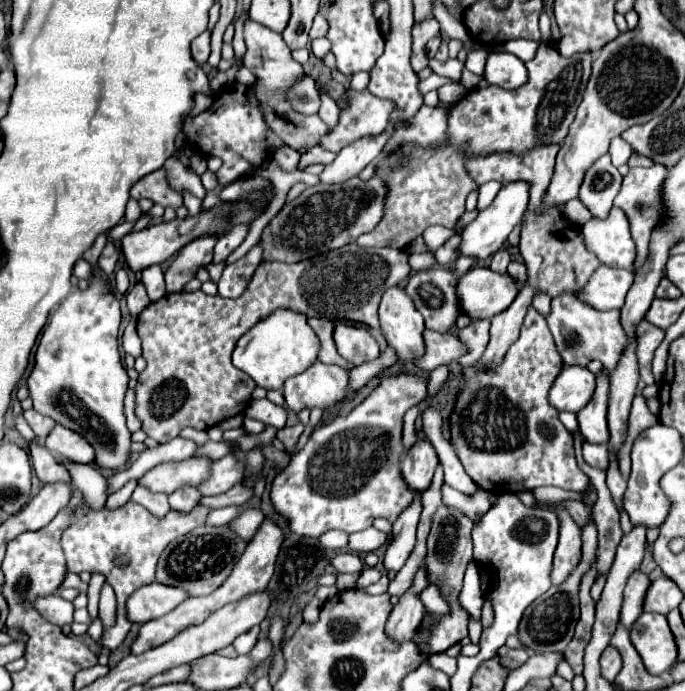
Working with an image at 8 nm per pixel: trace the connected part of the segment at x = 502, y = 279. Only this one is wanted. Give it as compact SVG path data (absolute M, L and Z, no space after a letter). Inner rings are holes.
M474 267L464 277L458 279L458 299L464 313L468 313L472 319L492 319L496 313L502 313L508 309L508 305L516 299L518 293L516 279L508 273L496 273L490 267Z

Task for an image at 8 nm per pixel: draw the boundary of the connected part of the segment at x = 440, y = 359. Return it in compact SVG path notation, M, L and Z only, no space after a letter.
M424 331L424 347L426 353L416 361L416 367L424 371L432 371L438 365L448 365L450 361L456 361L460 355L466 353L466 347L458 339L458 335L452 333L438 333L438 331Z

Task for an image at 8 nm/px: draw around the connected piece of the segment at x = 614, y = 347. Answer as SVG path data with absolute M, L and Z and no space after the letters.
M564 293L556 299L552 299L552 311L548 315L548 327L554 335L556 349L562 357L564 365L588 365L592 359L598 359L608 371L616 369L616 361L620 361L620 353L628 347L628 335L624 333L624 327L620 325L620 311L596 311L586 303L578 301L576 293Z

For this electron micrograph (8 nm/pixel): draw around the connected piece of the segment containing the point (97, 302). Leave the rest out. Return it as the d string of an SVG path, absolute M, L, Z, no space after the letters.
M92 269L88 289L70 293L54 311L36 349L34 369L26 381L34 409L86 437L96 449L94 463L100 469L126 465L130 453L130 431L124 419L128 375L120 363L118 327L120 303L114 297L114 289Z

